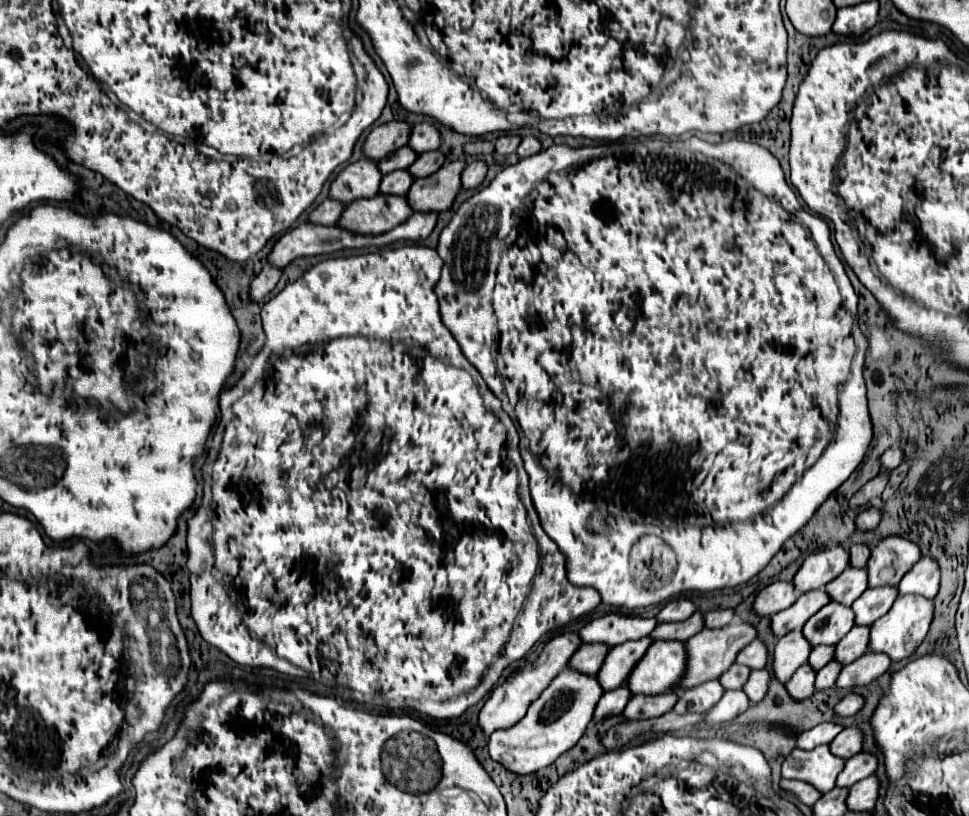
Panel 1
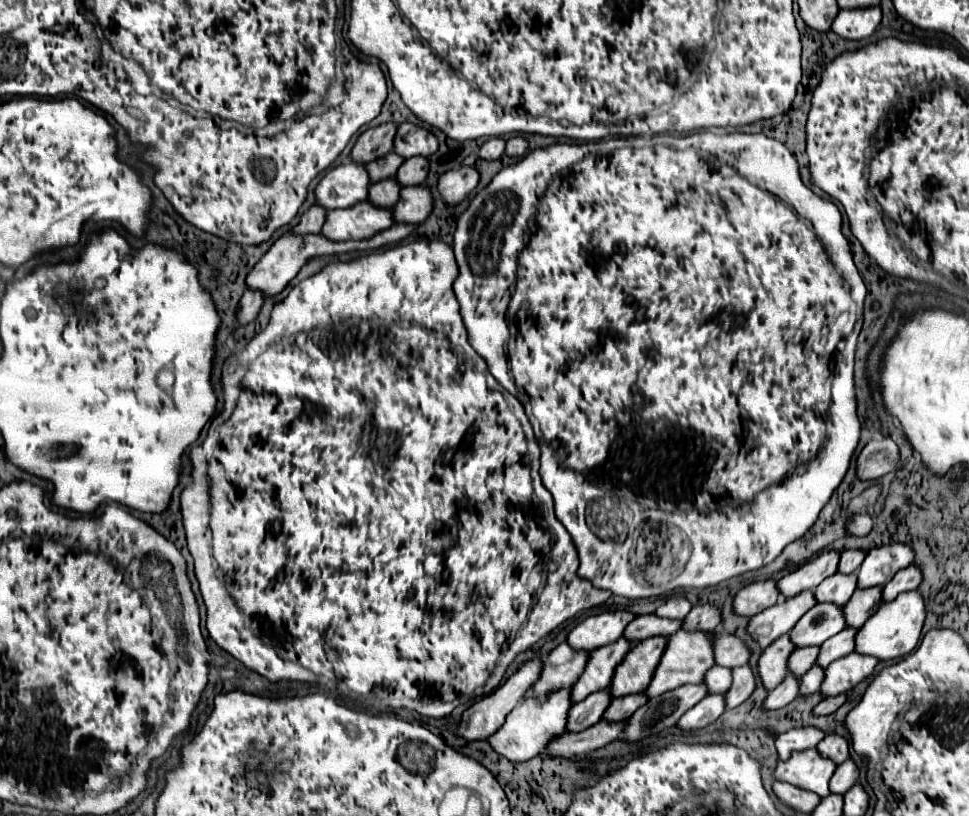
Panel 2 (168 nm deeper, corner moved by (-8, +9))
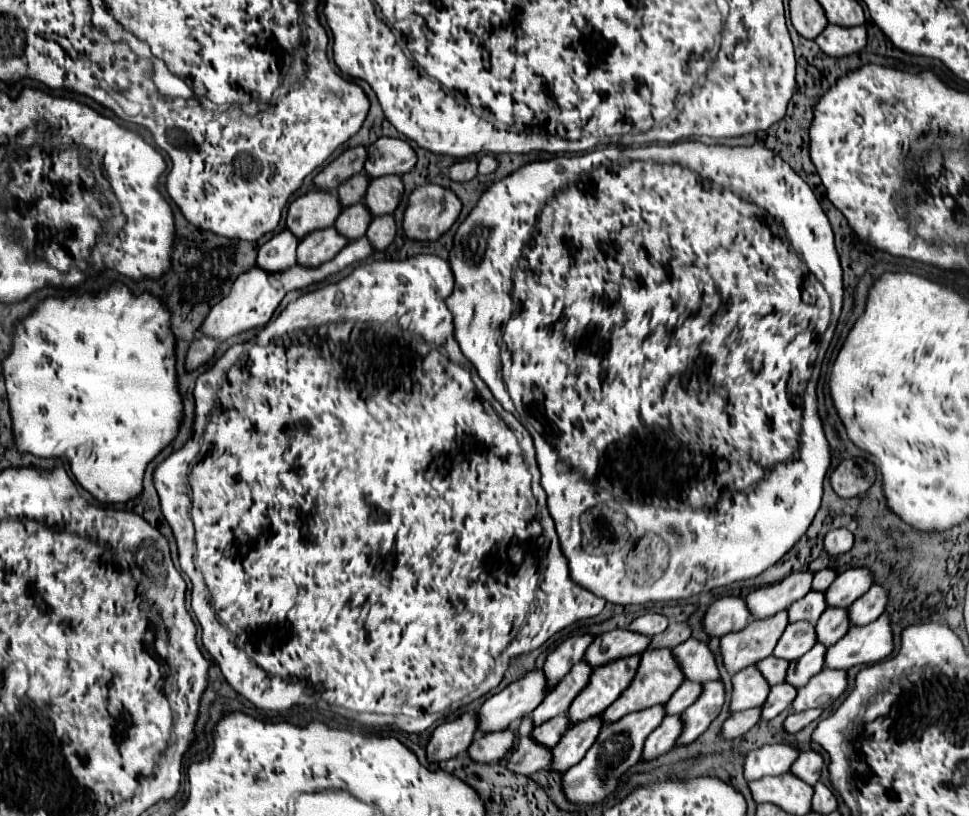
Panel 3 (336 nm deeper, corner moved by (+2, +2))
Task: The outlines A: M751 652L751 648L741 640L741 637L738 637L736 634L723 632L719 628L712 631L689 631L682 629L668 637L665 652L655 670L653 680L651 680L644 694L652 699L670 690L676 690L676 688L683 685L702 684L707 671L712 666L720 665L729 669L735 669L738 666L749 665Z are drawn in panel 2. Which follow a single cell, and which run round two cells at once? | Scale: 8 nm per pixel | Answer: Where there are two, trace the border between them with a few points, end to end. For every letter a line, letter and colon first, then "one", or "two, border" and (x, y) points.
A: two, border (717, 630), (713, 645), (716, 664)

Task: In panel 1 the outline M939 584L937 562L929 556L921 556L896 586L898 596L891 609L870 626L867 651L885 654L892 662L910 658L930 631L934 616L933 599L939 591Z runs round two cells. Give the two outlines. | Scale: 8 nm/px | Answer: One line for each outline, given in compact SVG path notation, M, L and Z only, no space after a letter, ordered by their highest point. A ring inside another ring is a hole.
M929 556L921 559L903 575L896 586L898 596L918 595L933 600L939 591L940 569L937 562Z
M912 594L897 596L891 609L870 626L867 651L885 654L892 662L910 658L930 631L933 616L933 600Z

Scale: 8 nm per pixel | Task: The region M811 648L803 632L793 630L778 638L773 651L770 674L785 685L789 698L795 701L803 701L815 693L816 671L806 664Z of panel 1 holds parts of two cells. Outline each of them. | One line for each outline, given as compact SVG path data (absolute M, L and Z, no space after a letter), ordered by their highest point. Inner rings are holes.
M793 630L784 637L778 638L773 651L770 674L778 682L786 683L797 668L806 664L811 648L801 630Z
M804 664L797 668L797 671L789 678L789 681L784 683L789 698L795 701L803 701L811 697L815 693L815 677L816 671L813 671L809 665Z

